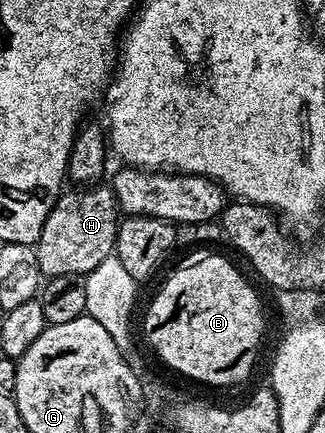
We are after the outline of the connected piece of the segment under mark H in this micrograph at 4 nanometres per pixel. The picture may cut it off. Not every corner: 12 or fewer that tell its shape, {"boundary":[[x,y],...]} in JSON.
{"boundary":[[111,185],[56,199],[34,243],[45,279],[87,276],[116,248]]}

